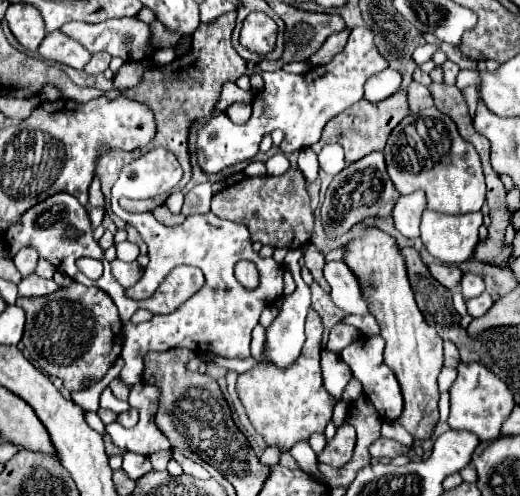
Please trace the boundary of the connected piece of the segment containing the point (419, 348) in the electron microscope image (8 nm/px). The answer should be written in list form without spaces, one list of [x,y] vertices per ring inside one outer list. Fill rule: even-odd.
[[[366,230],[358,240],[346,244],[344,262],[358,272],[358,280],[362,282],[366,296],[370,298],[370,314],[380,324],[380,336],[386,340],[384,362],[394,370],[402,396],[404,396],[404,412],[398,420],[416,440],[430,438],[436,422],[438,422],[438,384],[436,378],[444,364],[442,358],[442,338],[438,338],[436,330],[426,324],[422,312],[414,302],[414,294],[406,276],[404,258],[390,234],[382,230]]]

